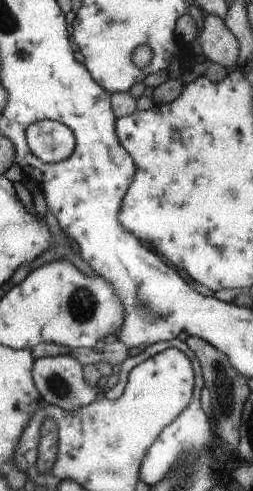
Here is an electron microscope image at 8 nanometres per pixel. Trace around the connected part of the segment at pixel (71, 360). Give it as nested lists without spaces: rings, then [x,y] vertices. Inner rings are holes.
[[[58,355],[58,357],[42,357],[33,361],[32,377],[34,385],[49,405],[54,405],[66,411],[77,410],[90,405],[104,394],[103,383],[98,386],[88,385],[84,379],[83,365],[76,361],[75,357],[68,355]]]

